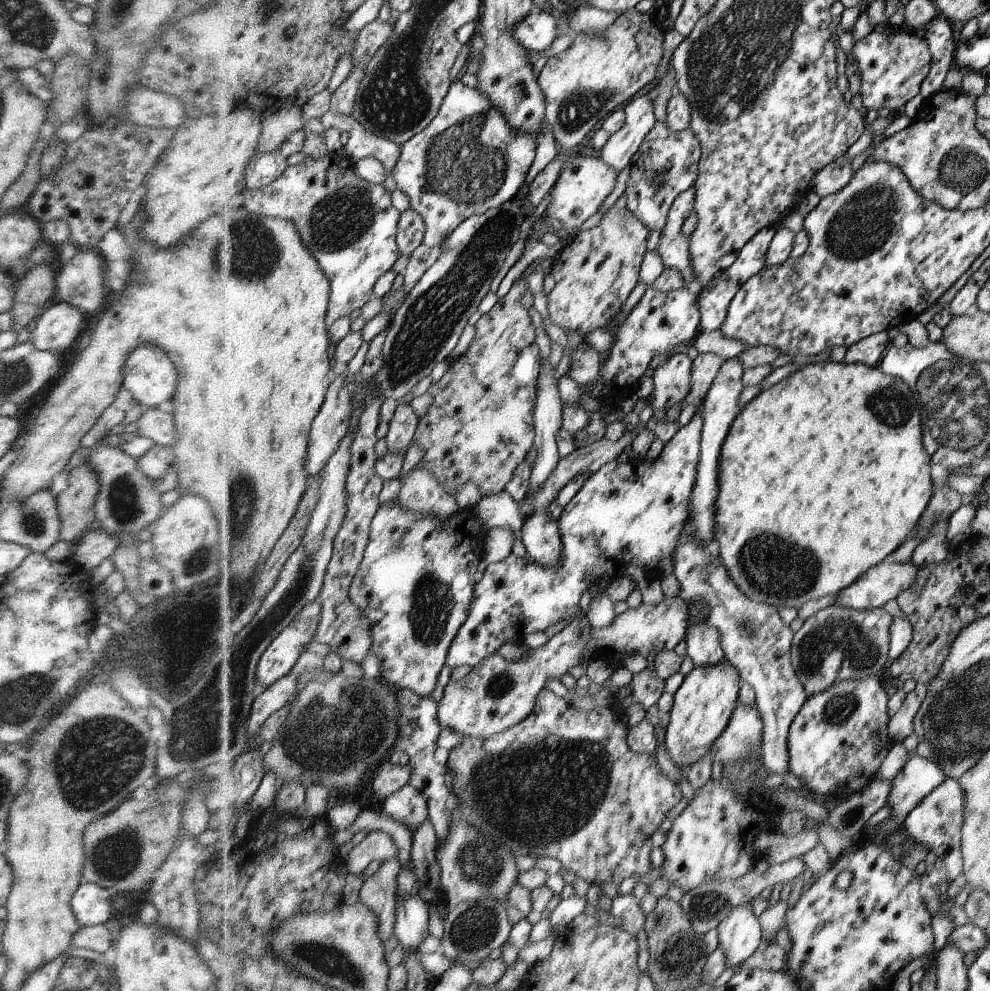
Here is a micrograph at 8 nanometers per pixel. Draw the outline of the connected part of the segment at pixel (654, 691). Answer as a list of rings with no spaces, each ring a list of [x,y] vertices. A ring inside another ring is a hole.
[[[647,667],[642,672],[633,674],[629,687],[634,702],[642,704],[645,710],[650,707],[655,708],[658,699],[664,692],[664,682],[665,680],[662,680],[652,670],[648,670]]]

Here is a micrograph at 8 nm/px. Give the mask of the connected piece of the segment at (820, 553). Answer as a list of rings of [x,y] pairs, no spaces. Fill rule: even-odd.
[[[828,358],[826,361],[821,361],[815,364],[809,364],[804,368],[798,369],[788,377],[783,378],[768,390],[763,389],[754,397],[744,408],[739,412],[739,416],[735,418],[734,424],[731,426],[730,433],[727,434],[726,440],[723,442],[722,454],[719,456],[719,494],[715,502],[715,538],[714,548],[720,562],[727,568],[727,571],[734,579],[736,586],[749,599],[754,602],[768,603],[774,606],[794,607],[799,609],[802,604],[806,604],[808,600],[818,600],[822,596],[834,595],[841,590],[849,587],[853,582],[859,580],[868,569],[879,565],[886,558],[890,558],[890,552],[894,552],[909,534],[916,528],[920,517],[930,499],[932,498],[932,480],[930,480],[930,457],[927,450],[923,447],[923,423],[922,423],[922,408],[919,406],[919,398],[916,392],[911,389],[900,377],[893,377],[884,371],[881,371],[878,366],[871,367],[862,363],[837,363]]]

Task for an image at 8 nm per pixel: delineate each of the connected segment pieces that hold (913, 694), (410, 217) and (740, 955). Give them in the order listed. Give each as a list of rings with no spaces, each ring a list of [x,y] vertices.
[[[917,683],[913,691],[909,692],[900,707],[900,710],[892,716],[888,734],[892,735],[894,742],[902,743],[903,740],[913,733],[913,720],[926,698],[928,687],[925,684]]]
[[[414,209],[403,213],[397,236],[402,255],[411,257],[425,243],[426,235],[427,222],[422,214]]]
[[[739,906],[718,926],[718,948],[723,950],[726,968],[740,968],[760,944],[760,922],[750,906]]]

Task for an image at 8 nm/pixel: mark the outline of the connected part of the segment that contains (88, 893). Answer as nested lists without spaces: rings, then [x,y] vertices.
[[[84,883],[74,891],[70,906],[79,927],[106,923],[111,915],[113,889],[103,889],[99,884]]]

